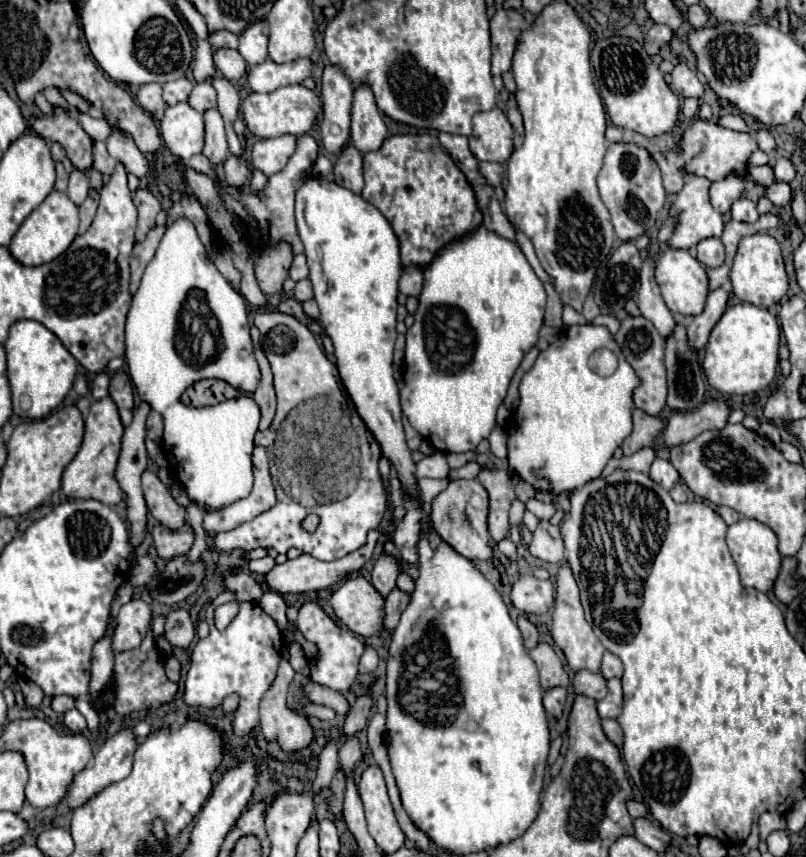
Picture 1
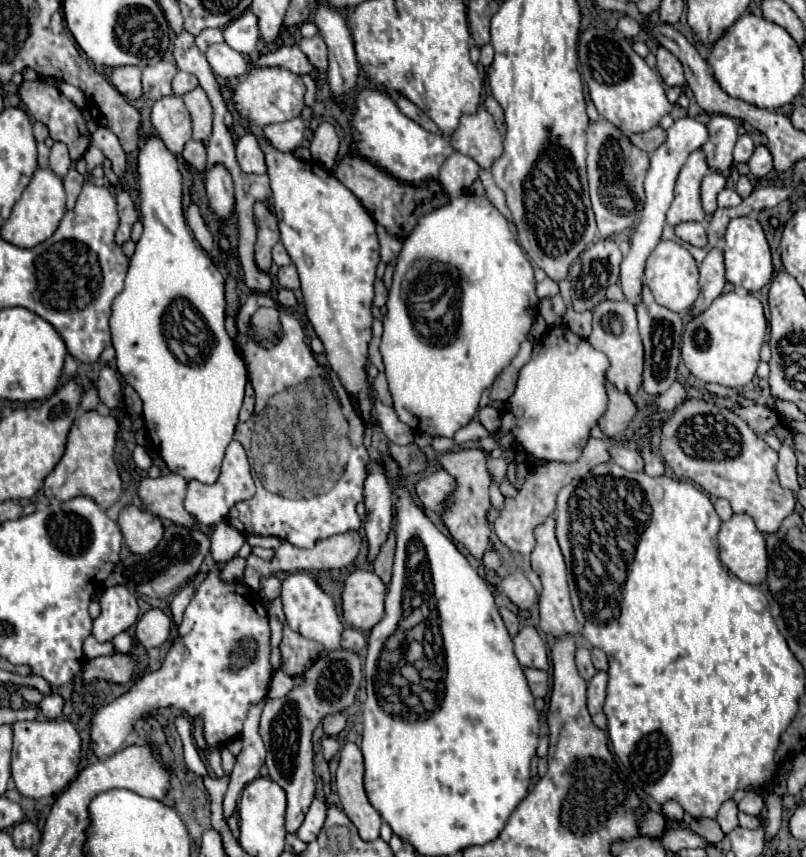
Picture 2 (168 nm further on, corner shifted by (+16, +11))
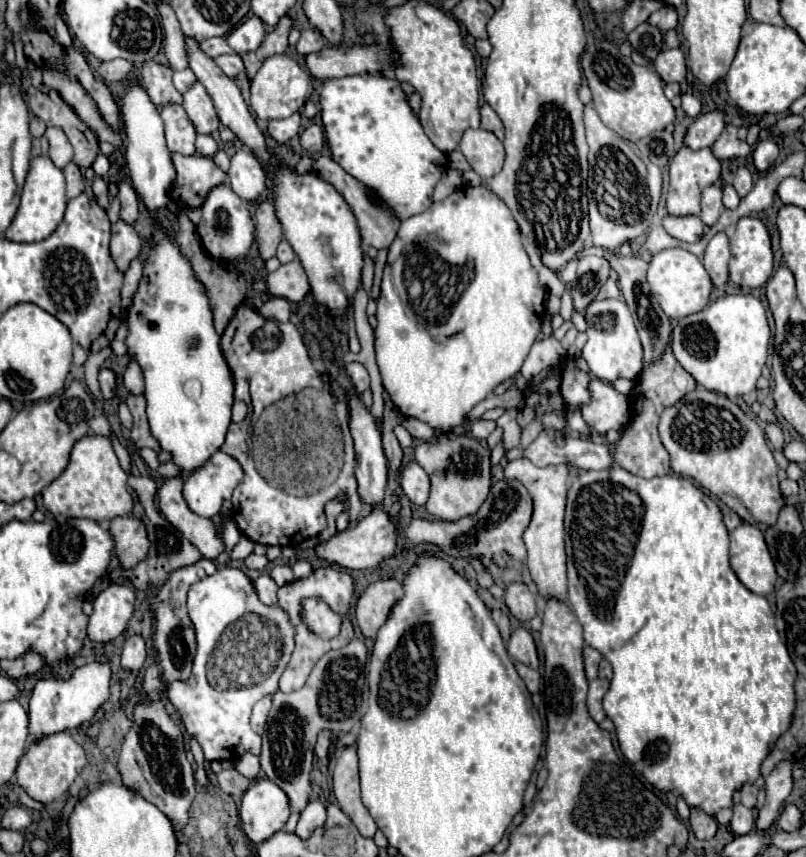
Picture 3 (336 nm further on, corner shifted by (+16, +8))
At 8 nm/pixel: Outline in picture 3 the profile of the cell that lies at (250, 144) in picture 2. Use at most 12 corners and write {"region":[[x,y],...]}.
{"region":[[250,149],[228,169],[232,191],[252,203],[266,191],[266,173]]}

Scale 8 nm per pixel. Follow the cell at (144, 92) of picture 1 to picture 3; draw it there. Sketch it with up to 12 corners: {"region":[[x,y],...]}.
{"region":[[126,59],[102,61],[98,73],[104,81],[124,81],[132,73]]}

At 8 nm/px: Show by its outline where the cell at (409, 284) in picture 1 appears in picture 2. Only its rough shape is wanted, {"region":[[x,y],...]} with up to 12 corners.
{"region":[[378,226],[382,262],[394,262],[402,252],[402,242],[388,236]]}

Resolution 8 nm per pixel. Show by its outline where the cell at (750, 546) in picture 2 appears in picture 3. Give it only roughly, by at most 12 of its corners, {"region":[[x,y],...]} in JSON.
{"region":[[754,525],[730,531],[730,565],[754,593],[768,595],[776,567]]}

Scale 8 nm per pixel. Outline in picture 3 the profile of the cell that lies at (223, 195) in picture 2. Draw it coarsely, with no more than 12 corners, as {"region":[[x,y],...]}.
{"region":[[228,185],[204,201],[196,233],[212,259],[250,255],[256,225]]}

